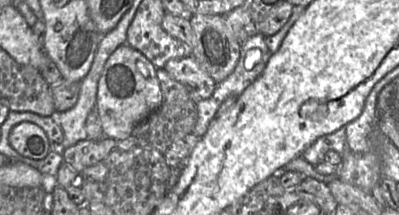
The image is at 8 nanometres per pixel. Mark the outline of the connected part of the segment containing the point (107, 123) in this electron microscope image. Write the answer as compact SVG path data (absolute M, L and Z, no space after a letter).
M125 44L118 47L107 60L98 83L95 111L98 113L104 137L114 140L128 138L134 128L163 105L163 94L157 68L141 52Z

